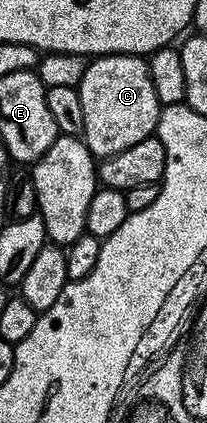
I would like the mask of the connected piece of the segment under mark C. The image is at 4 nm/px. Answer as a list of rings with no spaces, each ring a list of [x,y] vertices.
[[[96,56],[87,63],[83,78],[77,85],[80,107],[84,110],[84,130],[81,139],[86,141],[88,150],[95,158],[105,158],[144,142],[144,138],[155,135],[158,130],[160,105],[156,90],[152,90],[149,63],[140,56]]]

